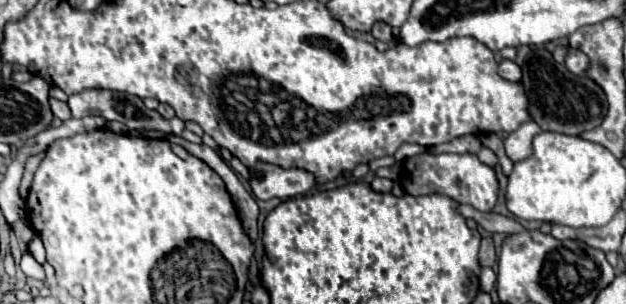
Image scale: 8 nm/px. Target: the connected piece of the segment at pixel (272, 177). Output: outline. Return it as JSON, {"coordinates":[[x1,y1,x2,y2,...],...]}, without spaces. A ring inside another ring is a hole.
{"coordinates":[[258,164,256,170,264,172,264,180,250,180,252,192,260,200,270,198,294,198,300,194,306,194,314,188,314,176,304,170,282,170,278,166]]}

